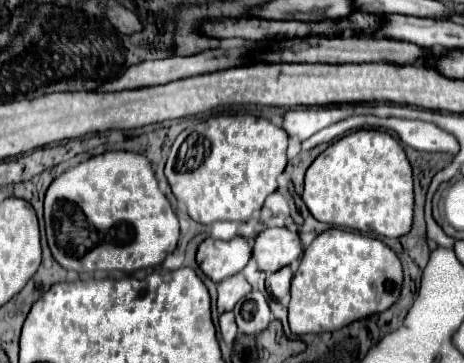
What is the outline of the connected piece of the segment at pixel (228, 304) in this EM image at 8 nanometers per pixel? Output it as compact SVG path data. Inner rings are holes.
M235 274L235 276L219 282L217 292L219 292L217 310L219 310L219 314L223 314L223 312L233 310L235 304L239 302L239 298L243 298L243 294L249 294L251 292L251 286L243 278L243 274Z

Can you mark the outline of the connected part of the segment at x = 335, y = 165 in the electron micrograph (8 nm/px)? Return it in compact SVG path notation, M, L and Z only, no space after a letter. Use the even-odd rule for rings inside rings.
M357 130L333 142L305 174L303 202L325 224L399 238L413 226L413 168L403 146L383 130Z

